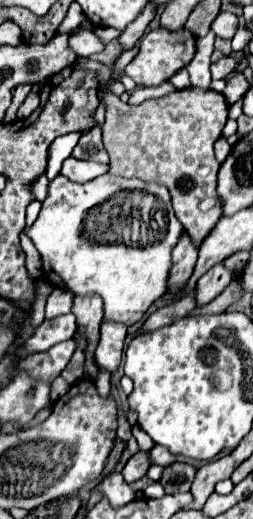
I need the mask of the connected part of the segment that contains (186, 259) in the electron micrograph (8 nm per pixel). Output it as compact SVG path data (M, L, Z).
M183 232L183 236L179 238L179 244L173 248L173 268L171 268L171 280L167 286L169 292L177 292L179 288L185 286L197 262L197 252L199 250L191 240L191 236Z

